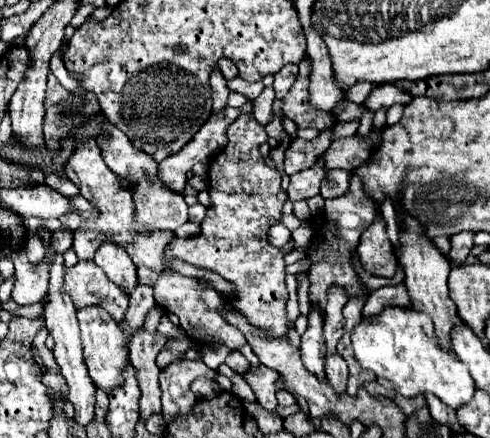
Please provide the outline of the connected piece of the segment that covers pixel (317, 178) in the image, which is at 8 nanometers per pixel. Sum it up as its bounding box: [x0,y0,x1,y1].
[288,167,328,201]

